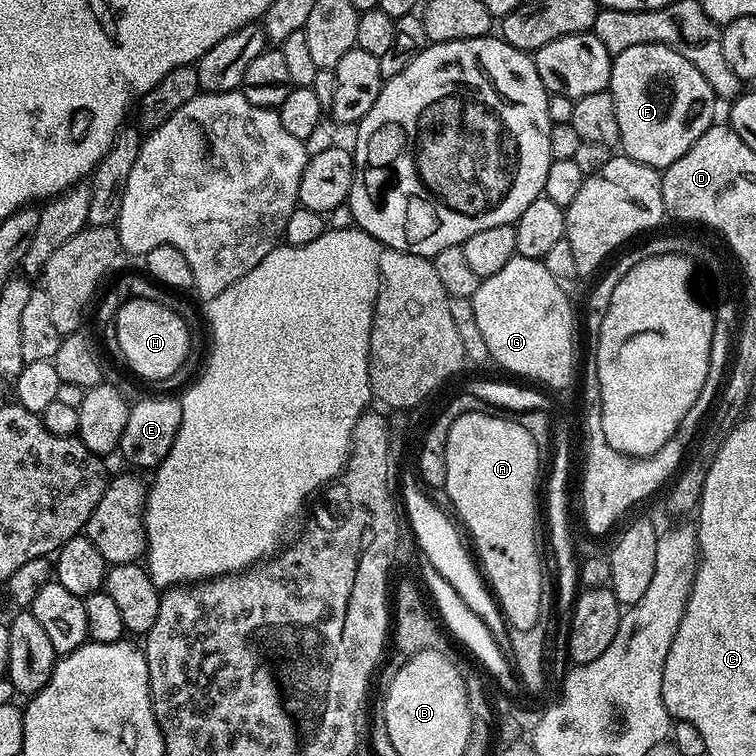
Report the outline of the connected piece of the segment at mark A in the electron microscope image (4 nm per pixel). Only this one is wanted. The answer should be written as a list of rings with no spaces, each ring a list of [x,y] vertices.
[[[507,415],[464,416],[464,420],[452,428],[452,441],[446,442],[446,482],[443,487],[450,490],[455,515],[460,515],[459,523],[468,532],[476,532],[476,544],[480,544],[476,556],[483,564],[488,564],[490,582],[496,584],[496,591],[504,600],[511,626],[517,625],[522,630],[536,620],[536,607],[540,604],[540,580],[544,576],[540,570],[537,530],[532,525],[532,512],[538,507],[540,475],[542,468],[534,466],[532,443],[526,442],[526,434],[519,432],[516,421]]]

